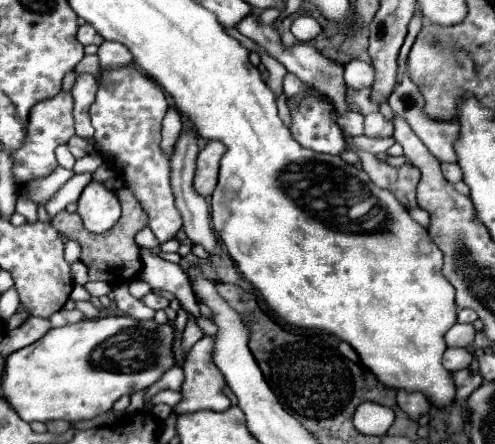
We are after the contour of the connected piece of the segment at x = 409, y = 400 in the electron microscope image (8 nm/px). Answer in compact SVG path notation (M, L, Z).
M398 392L398 404L400 408L404 408L404 412L408 412L408 416L412 416L412 420L420 420L424 414L430 412L430 404L428 400L420 394L420 392L414 392L414 394L406 394L406 392Z

